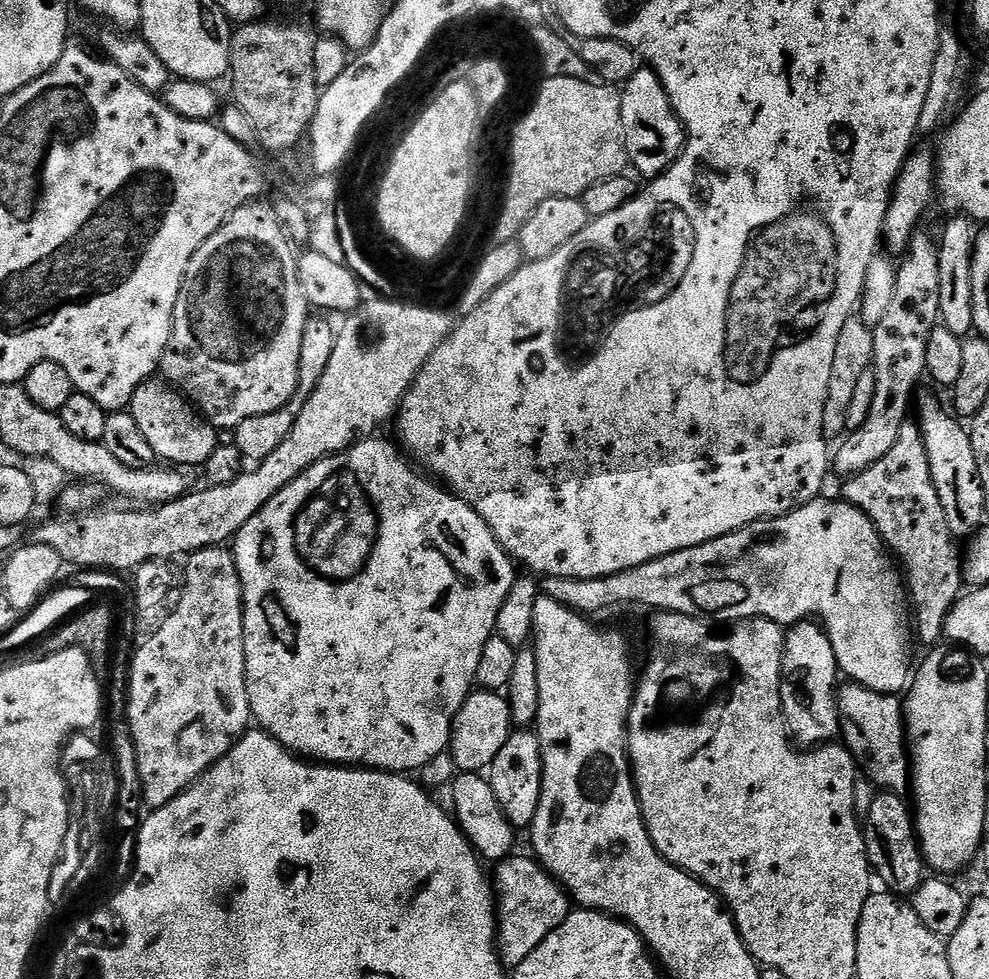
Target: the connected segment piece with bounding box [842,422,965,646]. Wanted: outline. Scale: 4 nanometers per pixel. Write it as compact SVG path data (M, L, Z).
M904 424L898 442L894 442L885 456L857 476L847 477L843 484L843 499L874 522L878 534L906 577L915 635L917 632L921 642L927 646L939 645L946 618L960 599L965 582L962 556L959 551L956 553L958 544L947 526L946 513L939 502L919 424Z

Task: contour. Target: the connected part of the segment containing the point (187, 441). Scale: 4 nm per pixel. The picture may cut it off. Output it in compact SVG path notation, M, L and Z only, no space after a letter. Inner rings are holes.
M156 378L147 380L130 405L142 433L146 434L159 459L183 467L205 465L220 445L219 431L173 385L158 381Z

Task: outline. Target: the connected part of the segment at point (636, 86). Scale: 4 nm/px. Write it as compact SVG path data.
M642 66L623 85L620 92L622 102L622 130L628 151L629 165L637 168L647 178L661 176L669 166L684 153L686 133L680 116L674 110L658 74Z

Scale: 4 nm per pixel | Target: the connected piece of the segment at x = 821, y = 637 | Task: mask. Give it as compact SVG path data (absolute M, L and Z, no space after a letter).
M811 619L791 625L784 633L780 701L784 711L784 727L801 749L811 750L837 739L840 712L836 709L836 676L838 677L838 669L834 646L830 646L830 638L823 627Z

